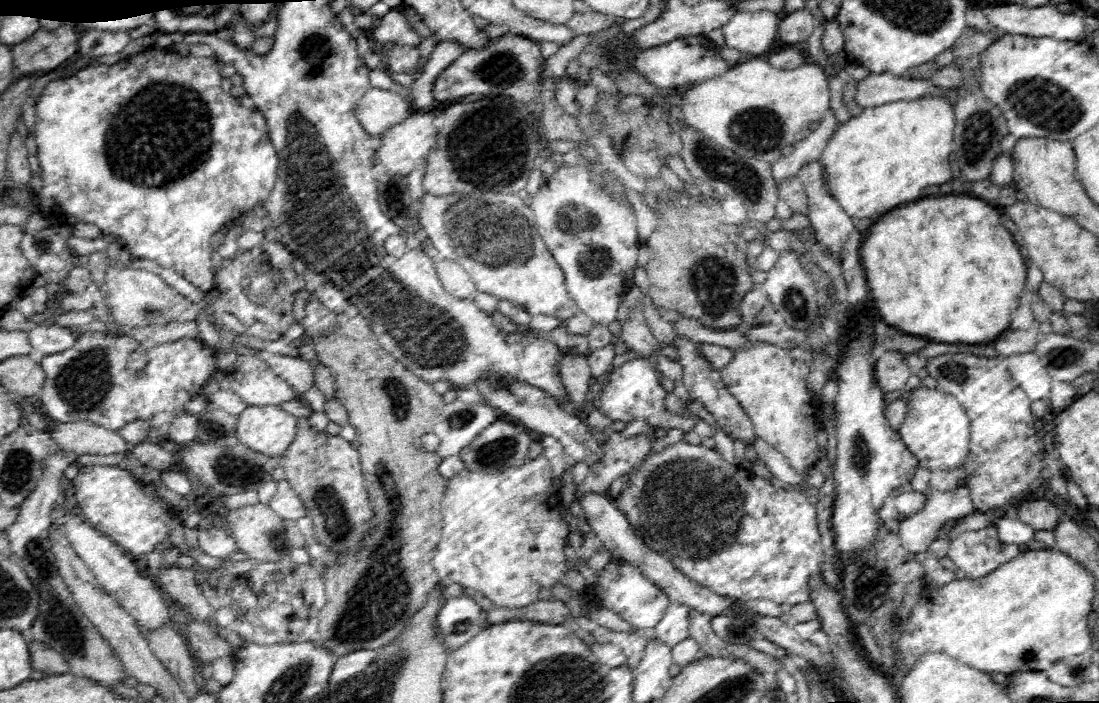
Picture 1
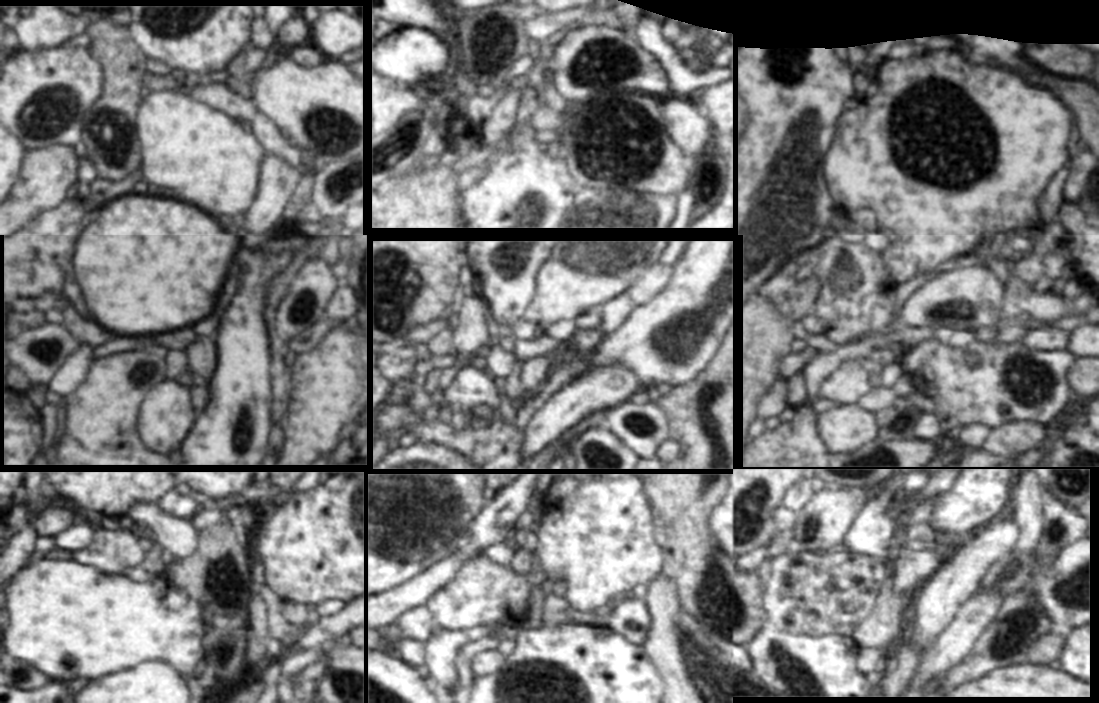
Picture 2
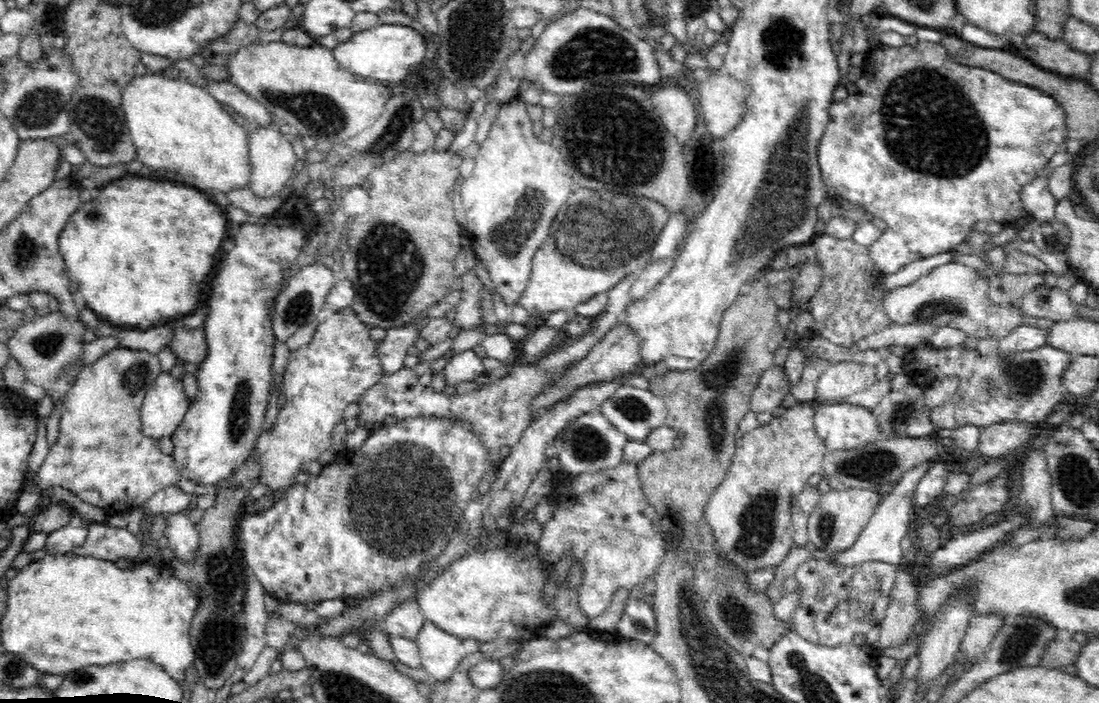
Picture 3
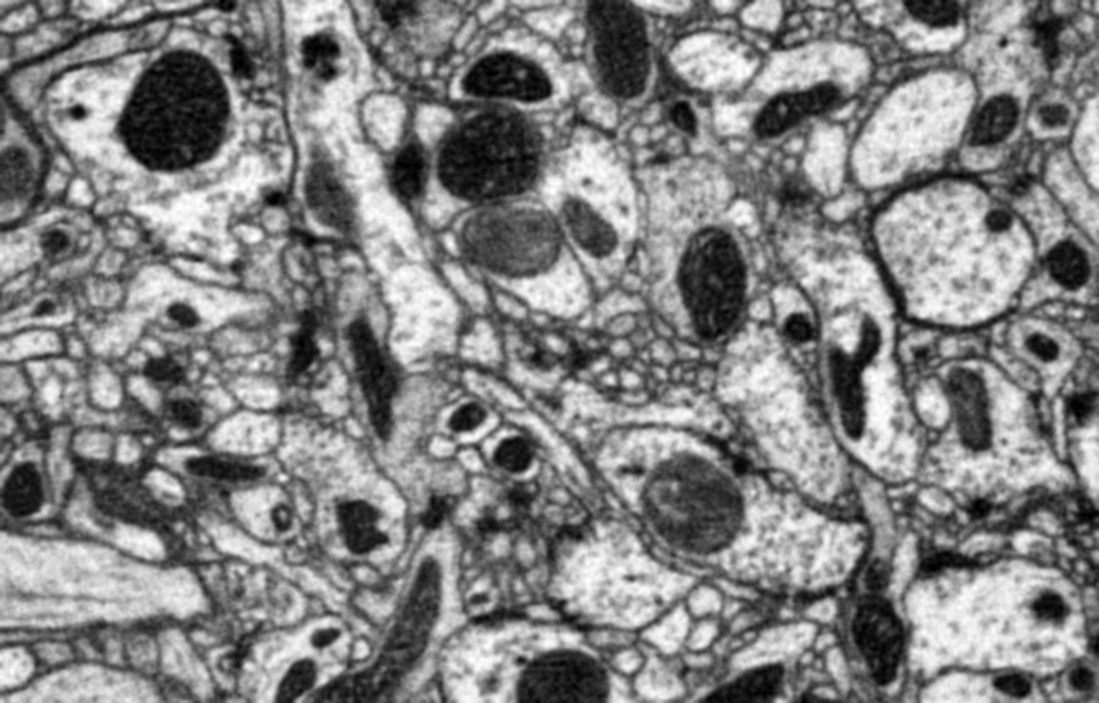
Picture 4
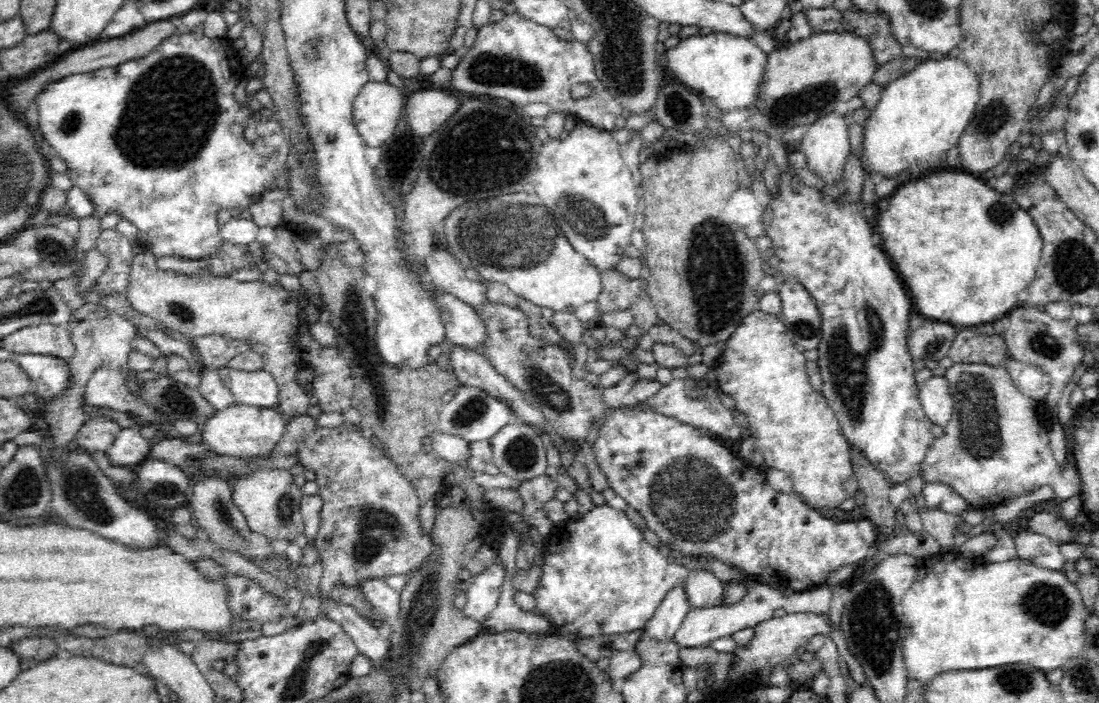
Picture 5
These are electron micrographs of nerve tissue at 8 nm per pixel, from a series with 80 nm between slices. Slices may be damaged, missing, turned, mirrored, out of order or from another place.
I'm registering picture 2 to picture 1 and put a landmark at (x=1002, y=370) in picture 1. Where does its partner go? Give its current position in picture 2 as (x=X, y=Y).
(x=100, y=365)

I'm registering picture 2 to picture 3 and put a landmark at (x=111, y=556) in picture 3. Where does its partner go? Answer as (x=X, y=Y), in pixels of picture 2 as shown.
(x=113, y=561)

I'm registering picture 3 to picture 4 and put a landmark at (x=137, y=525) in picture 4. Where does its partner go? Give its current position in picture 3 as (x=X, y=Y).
(x=966, y=520)

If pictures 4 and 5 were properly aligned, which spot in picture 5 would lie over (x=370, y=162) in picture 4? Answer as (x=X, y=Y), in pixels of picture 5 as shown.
(x=360, y=157)

